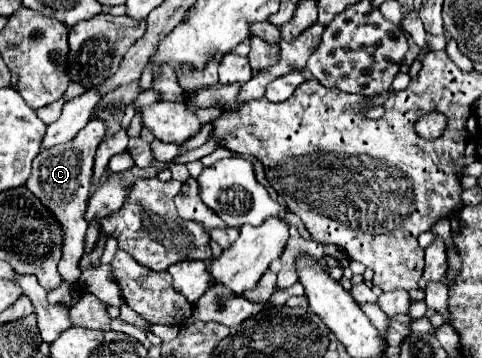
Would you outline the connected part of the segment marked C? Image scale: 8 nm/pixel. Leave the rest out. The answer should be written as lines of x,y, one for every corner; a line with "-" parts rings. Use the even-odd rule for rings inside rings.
90,120
70,142
42,150
32,160
32,174
26,182
26,188
46,206
46,210
54,216
54,220
62,228
62,260
58,264
58,272
70,284
78,282
80,278
78,262
82,258
82,250
84,250
82,244
88,228
84,214
90,198
88,194
90,194
94,156
96,156
98,144
104,138
104,130
106,130
106,124
102,120

